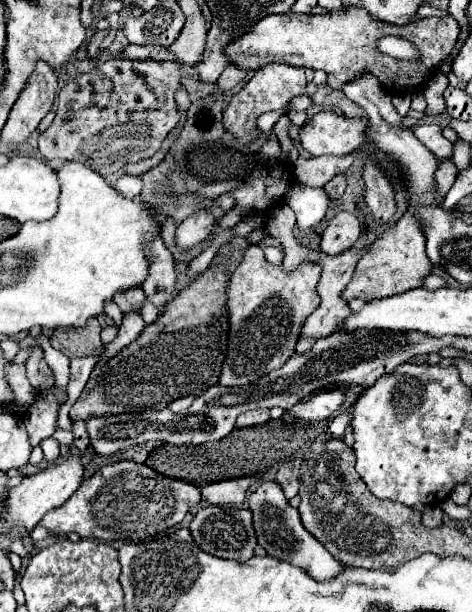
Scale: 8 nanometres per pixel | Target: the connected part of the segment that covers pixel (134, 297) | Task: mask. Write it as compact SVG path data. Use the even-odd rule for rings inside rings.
M132 289L132 291L122 291L120 295L116 295L114 299L122 311L122 315L128 315L132 311L140 313L142 305L144 305L144 291L142 289Z

